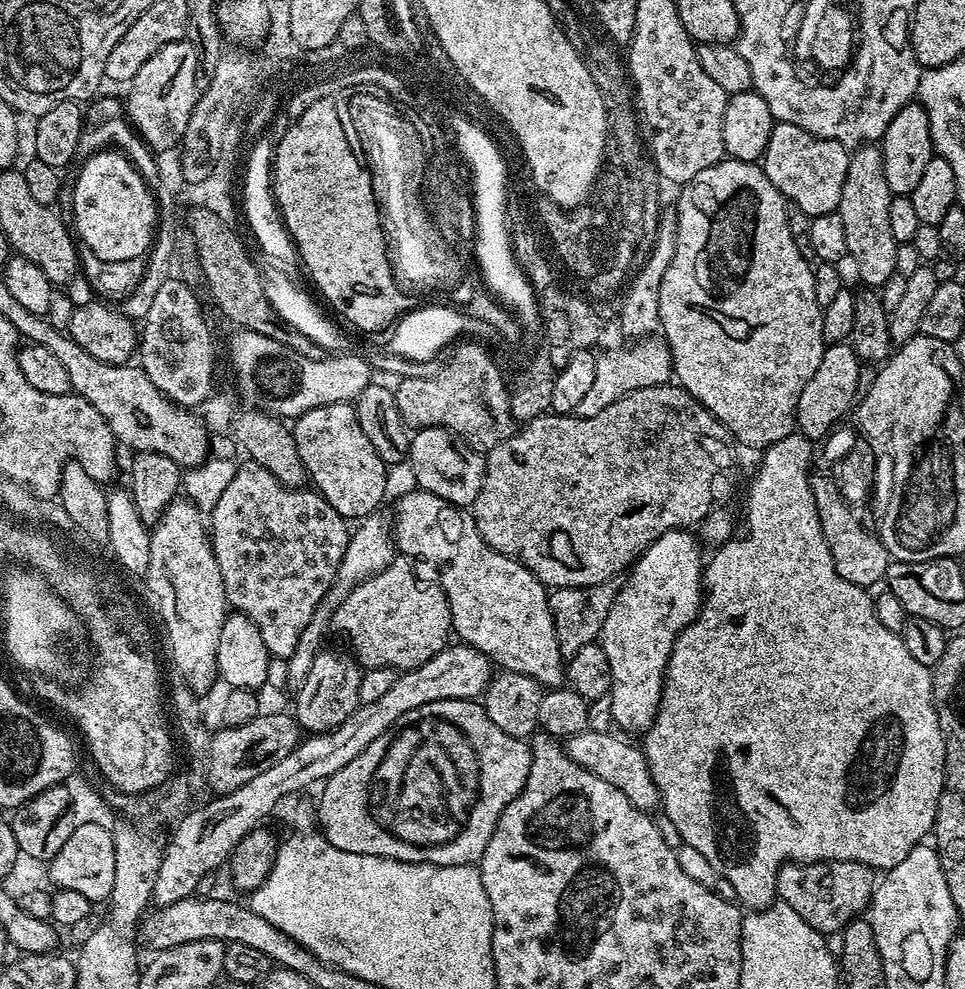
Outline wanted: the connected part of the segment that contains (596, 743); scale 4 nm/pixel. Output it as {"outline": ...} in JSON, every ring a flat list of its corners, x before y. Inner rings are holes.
{"outline":[[595,730,574,734,566,740,568,757,580,768,585,768,598,778,610,782,610,786,622,790,622,794,626,794,626,798,630,798,630,802,638,810,651,813,652,808,661,807,660,791,650,772,648,759,644,757,644,749,637,745,635,748,634,745,627,744,623,740,625,737,620,736,611,736,608,732,595,732]]}

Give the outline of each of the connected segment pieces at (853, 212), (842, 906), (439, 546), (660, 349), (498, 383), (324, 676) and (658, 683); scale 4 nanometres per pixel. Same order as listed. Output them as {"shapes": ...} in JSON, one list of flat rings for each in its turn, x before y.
{"shapes":[[[872,144,857,147,848,159,846,182,837,208,846,231,849,257,853,259,863,284,879,288,896,272,895,251,898,244,890,229,890,202,892,193,886,185,884,159,879,147]],[[821,860,819,864,780,865,776,879,776,895,798,914,806,926,829,934,843,932,852,920,869,911,874,891,873,869,857,860]],[[423,490,408,492,396,504,396,521,390,524,394,548,401,557,414,562,417,576,429,584,437,584,446,594,450,606,452,632,460,635,465,645,477,648,493,665,526,674,545,689,559,688,566,680,566,660,560,655,556,631,548,605,549,589,526,566,494,550,478,534,471,511,448,504,438,494]],[[662,338,648,341,645,344,637,344,634,340,626,343,625,348,612,348,609,352,600,352,596,357,594,366,594,383,590,391,578,402,575,415,593,416,602,414,606,406,618,402,626,394,634,390,642,390,646,386,658,386,667,384,673,379,672,351,668,349,668,341]],[[464,342,451,349,452,357,437,372,429,376,408,376,394,384,398,414,402,414,409,429,445,428,466,441,475,452,487,454,494,446,517,431,518,425,510,410,510,388,504,385,501,365,493,360,487,348,476,342]],[[317,651,314,664,310,666,310,674,306,674,306,682,295,689,296,710,294,717,305,733,332,732,350,714,354,714,361,702,358,698,358,682,361,665,351,655,343,656,340,652]],[[661,531,656,541,639,553,638,559,631,565,632,573,629,574,628,581,623,581,598,637,598,643,602,646,602,650,606,650,606,658,610,661,612,716,616,719,618,727,625,728,625,730,620,729,625,733,643,733,654,722,656,711,660,709,660,695,664,692,664,671,668,668,668,659,674,642,680,631,691,624,700,613,702,603,700,548,702,549,702,544,693,533,692,537,688,532,691,531]]]}

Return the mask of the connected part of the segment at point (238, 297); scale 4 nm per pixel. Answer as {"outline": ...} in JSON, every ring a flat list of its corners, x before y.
{"outline":[[193,207,188,216,188,228,192,231,192,244,196,247,196,264,204,275,204,284,216,303,216,308,237,329,266,334,283,344,289,344,307,356,313,355,314,345,302,333,290,330,286,321,276,315,267,300,261,269,256,269,246,245,240,241,236,228,212,214,210,210]]}

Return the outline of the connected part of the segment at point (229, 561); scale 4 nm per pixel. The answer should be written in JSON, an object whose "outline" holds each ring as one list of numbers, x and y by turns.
{"outline":[[245,459,243,463,239,465,237,473,231,479,230,486,227,486,226,490,223,491,218,504,210,511,212,553,218,562,218,570,222,570,222,582,226,590,229,609,235,610,241,616,250,618,250,622,254,622,254,626,258,626,258,630,262,634,262,642,266,642,269,657,277,660,287,660,290,654,294,654,294,646,298,646,298,638,301,637,302,630,305,629,311,615,314,614,315,607,324,600,325,594,336,582,338,566,346,554,350,524,345,517,338,514,338,510,334,510,334,506,330,506,330,502,326,502,323,494,315,490,309,490,307,487,287,488,278,482,278,478,274,478,274,474,270,474,270,470,266,470,266,466,249,459]]}

